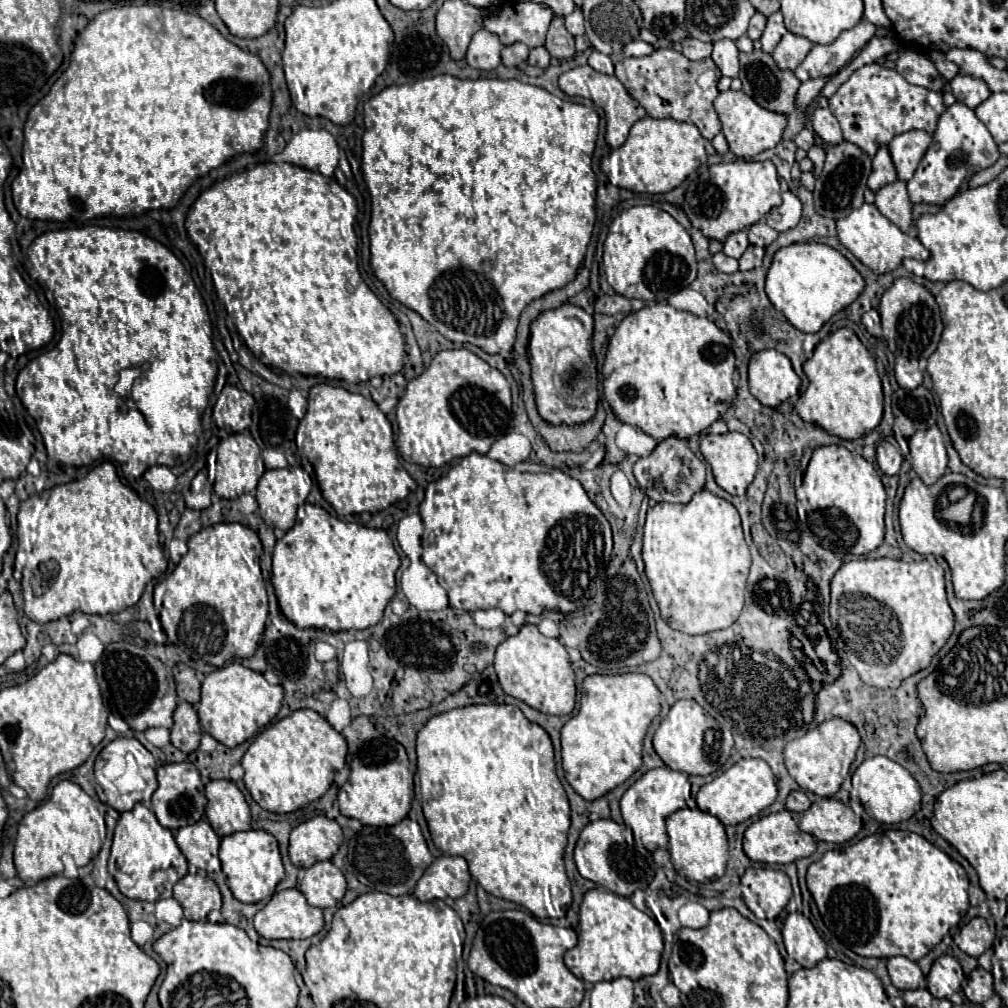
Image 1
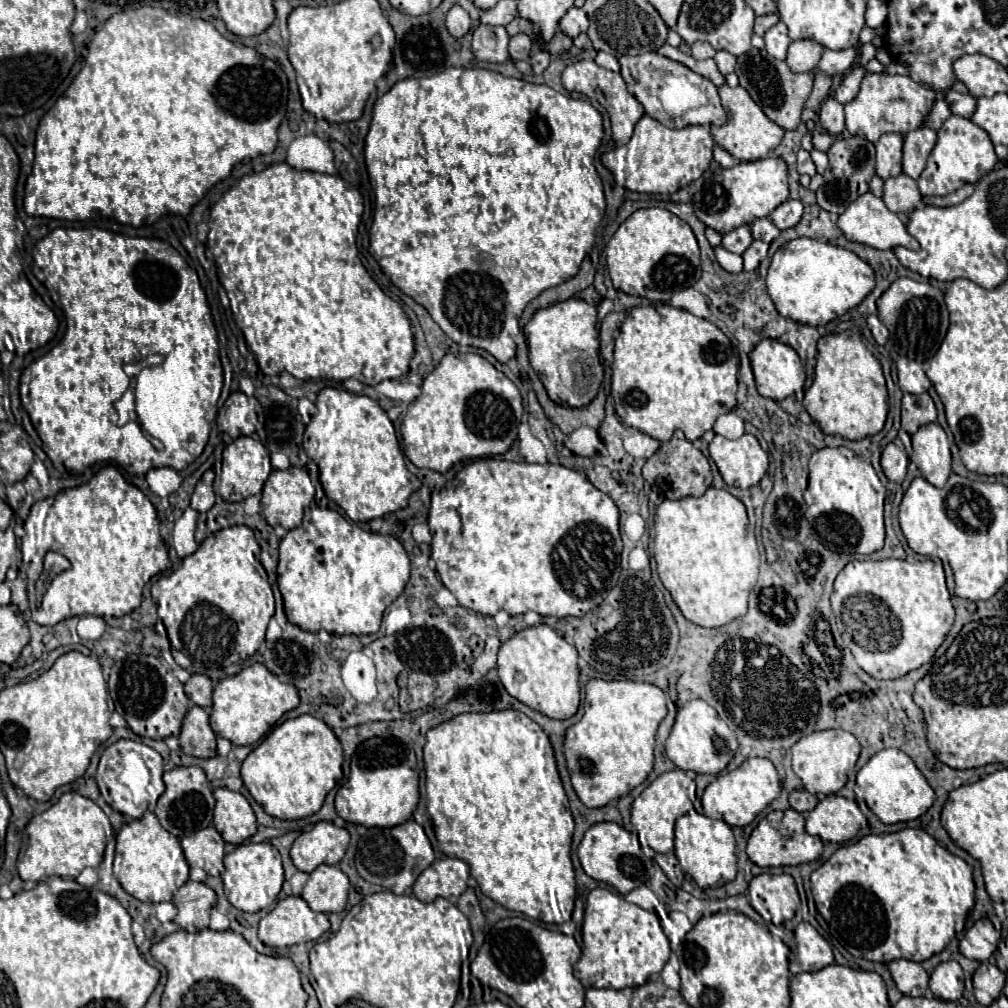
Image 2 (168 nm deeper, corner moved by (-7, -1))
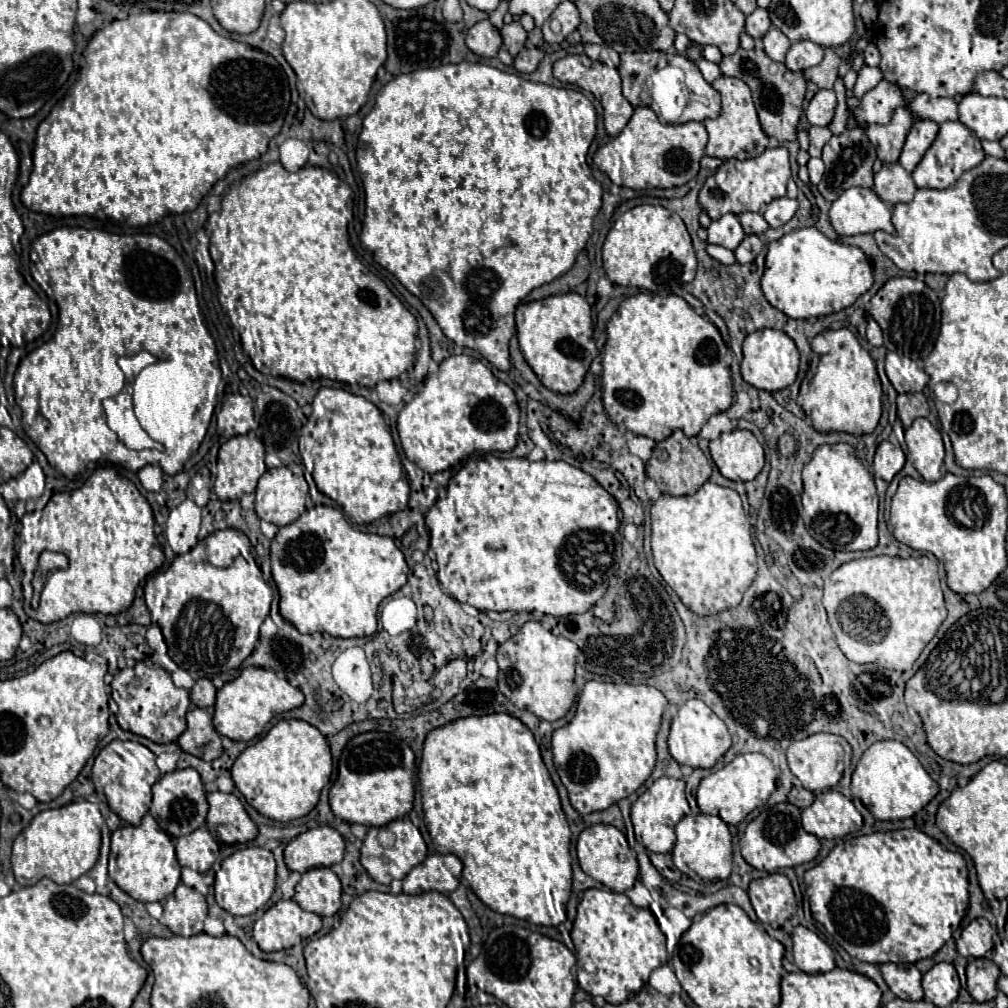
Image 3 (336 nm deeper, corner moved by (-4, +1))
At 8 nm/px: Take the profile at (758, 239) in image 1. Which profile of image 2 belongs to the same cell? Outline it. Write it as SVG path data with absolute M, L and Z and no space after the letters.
M764 217L764 219L756 219L752 225L750 225L750 231L752 231L752 237L754 239L760 239L764 243L772 243L778 235L780 235L780 229L776 229L776 225Z

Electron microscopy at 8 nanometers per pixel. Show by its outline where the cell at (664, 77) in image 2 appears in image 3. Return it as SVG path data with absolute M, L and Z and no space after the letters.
M641 51L623 53L619 75L623 79L623 97L633 105L651 107L663 123L687 123L717 119L721 113L719 93L703 79L701 71L693 61L679 53L663 51Z

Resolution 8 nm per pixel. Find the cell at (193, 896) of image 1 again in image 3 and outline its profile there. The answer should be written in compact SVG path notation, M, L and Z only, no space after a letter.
M179 883L175 893L163 899L161 905L163 915L159 923L163 923L171 933L191 937L203 931L203 921L207 917L207 903L197 889Z

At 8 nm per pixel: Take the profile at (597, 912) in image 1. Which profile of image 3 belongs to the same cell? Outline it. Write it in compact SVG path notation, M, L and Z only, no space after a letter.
M587 889L577 907L571 939L575 945L577 969L579 969L577 985L585 993L593 997L601 995L607 1003L613 1003L613 1005L627 1001L625 993L637 993L649 981L649 975L657 967L667 963L666 938L665 935L661 935L661 929L657 927L657 919L653 919L653 913L649 909L633 905L631 899L623 893L615 893L607 889Z

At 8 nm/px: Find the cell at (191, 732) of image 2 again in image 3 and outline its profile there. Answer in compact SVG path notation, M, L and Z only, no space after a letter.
M191 707L187 713L187 731L177 739L185 753L203 761L213 761L223 753L221 735L213 727L213 715L207 709Z

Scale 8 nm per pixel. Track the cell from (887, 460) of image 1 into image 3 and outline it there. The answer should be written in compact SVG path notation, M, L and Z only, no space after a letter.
M883 441L877 447L875 461L873 461L875 477L881 477L883 481L889 483L901 471L903 465L905 465L905 453L903 453L901 447L895 447L889 441Z

